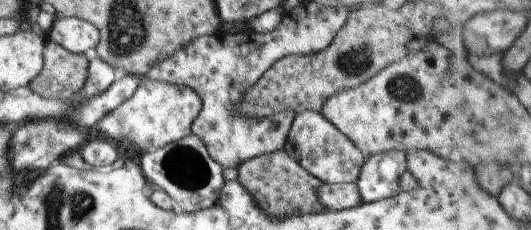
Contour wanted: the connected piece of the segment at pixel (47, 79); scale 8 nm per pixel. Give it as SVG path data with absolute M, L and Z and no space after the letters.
M46 39L43 69L29 87L43 99L71 99L86 84L88 64L83 53L68 52L63 46Z

